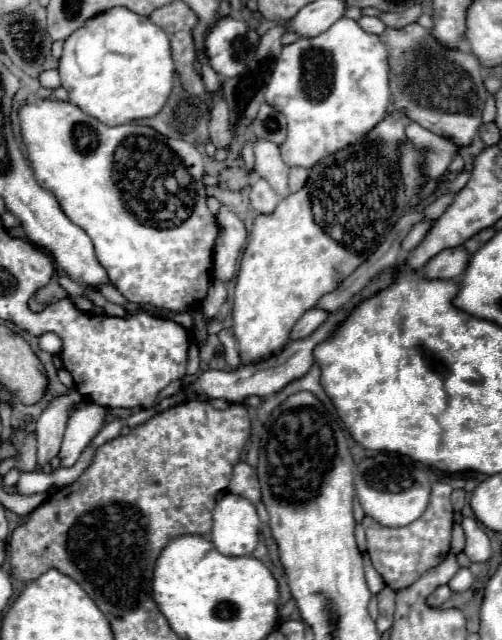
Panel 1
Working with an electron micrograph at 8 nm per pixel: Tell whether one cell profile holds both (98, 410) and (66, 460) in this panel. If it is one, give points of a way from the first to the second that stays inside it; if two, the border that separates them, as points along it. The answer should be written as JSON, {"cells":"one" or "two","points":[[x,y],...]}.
{"cells":"one","points":[[68,460]]}

